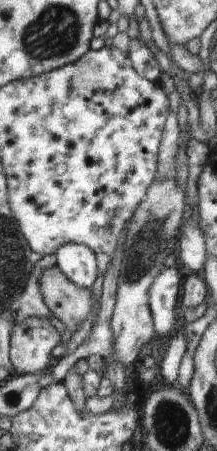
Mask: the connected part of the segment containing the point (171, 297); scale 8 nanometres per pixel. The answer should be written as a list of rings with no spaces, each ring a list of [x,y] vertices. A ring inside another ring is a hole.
[[[166,267],[156,276],[148,290],[148,303],[159,336],[173,335],[177,322],[177,302],[179,302],[181,274],[176,267]]]

